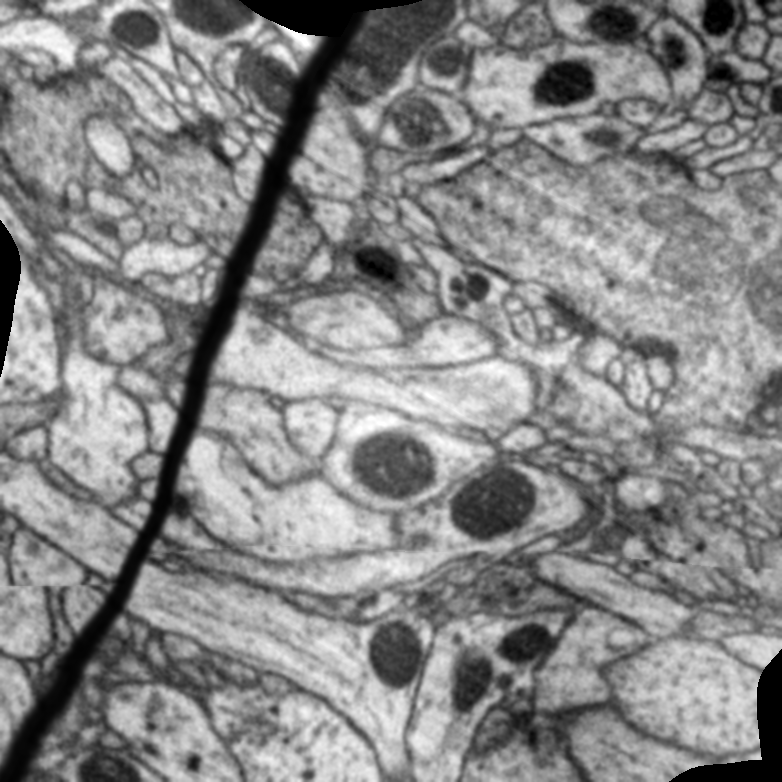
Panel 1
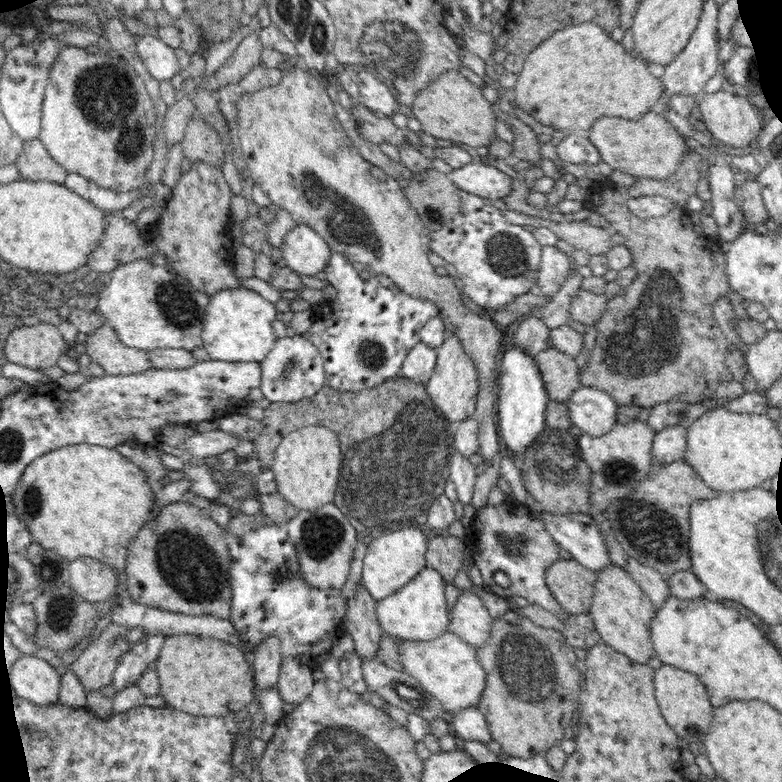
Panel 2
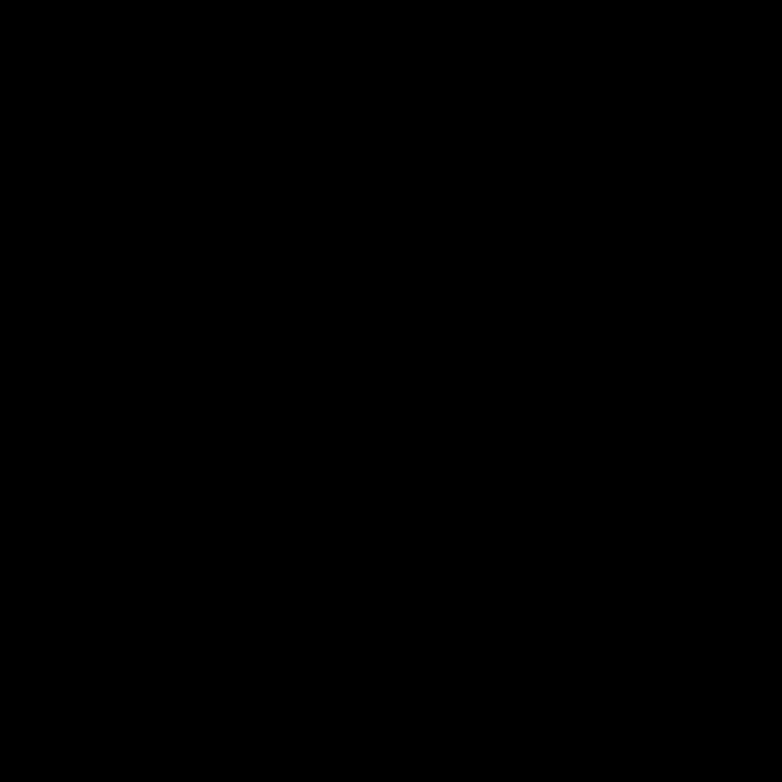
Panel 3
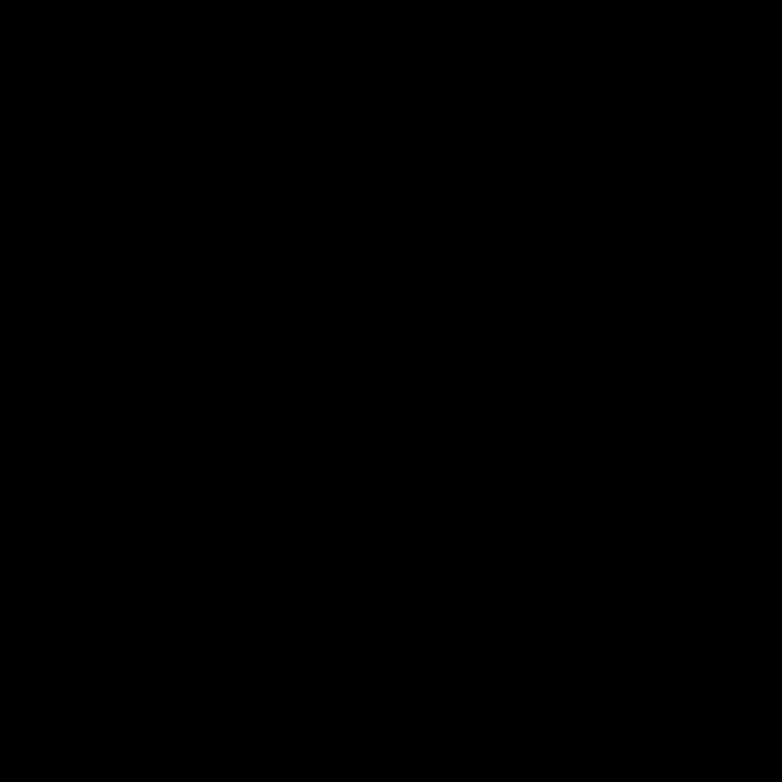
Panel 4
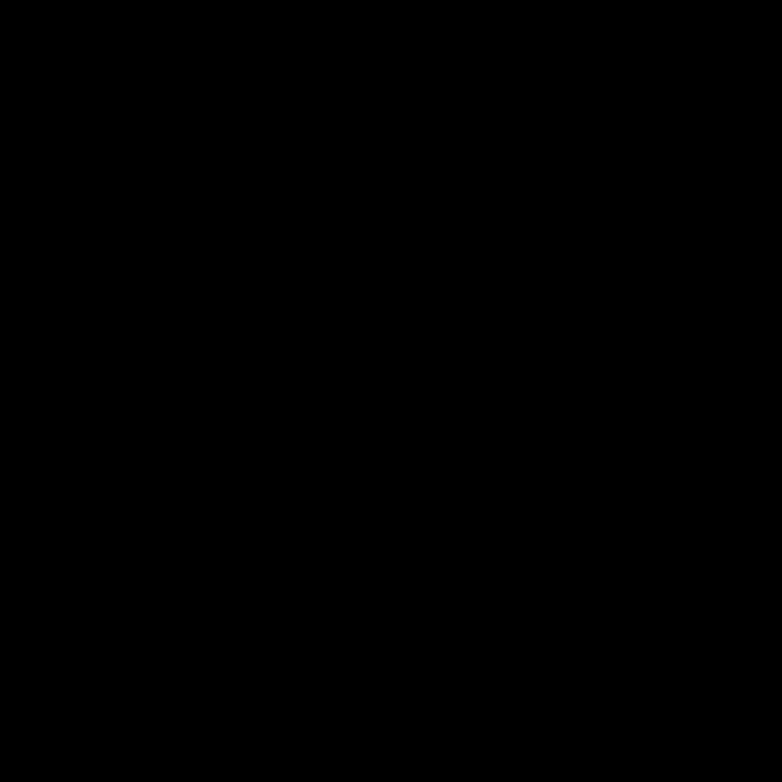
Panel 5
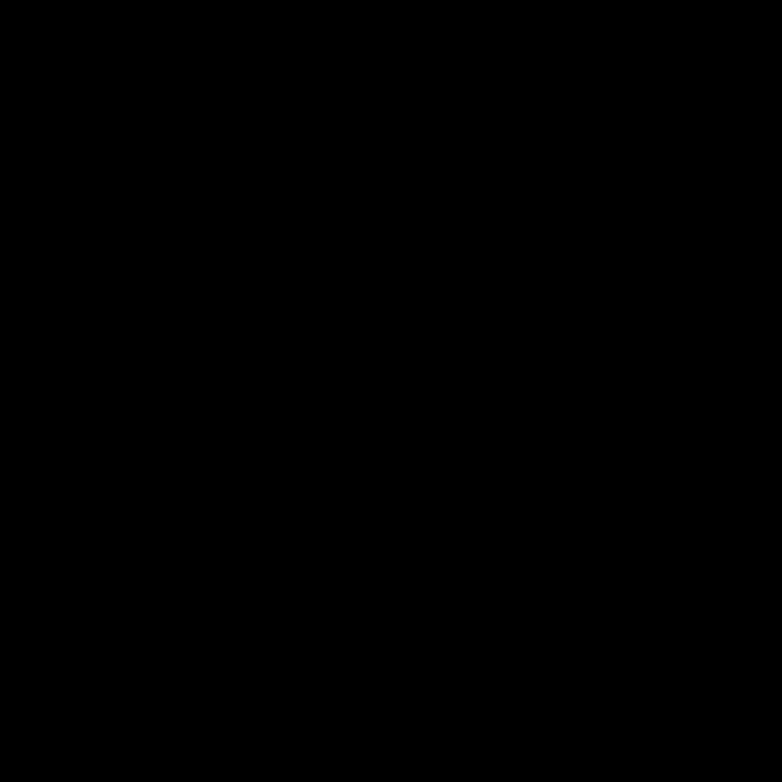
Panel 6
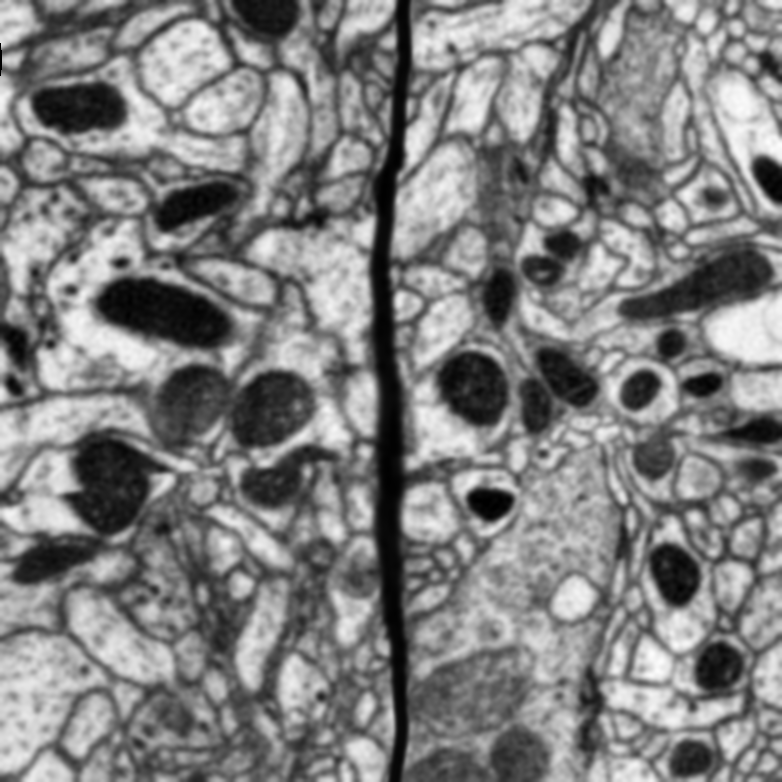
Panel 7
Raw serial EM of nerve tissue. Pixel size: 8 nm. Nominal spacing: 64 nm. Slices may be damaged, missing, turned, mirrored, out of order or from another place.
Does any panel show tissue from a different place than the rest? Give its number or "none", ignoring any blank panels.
2

